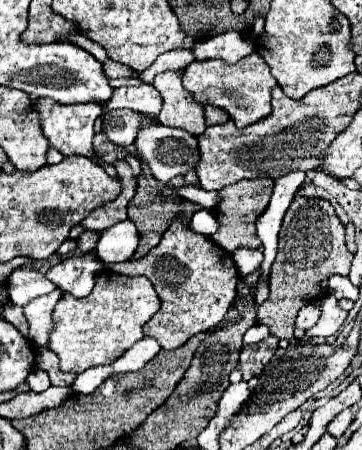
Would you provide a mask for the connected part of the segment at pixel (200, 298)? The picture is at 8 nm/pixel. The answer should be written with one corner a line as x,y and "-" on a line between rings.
174,220
160,244
144,258
110,264
108,268
118,274
146,276
154,284
162,306
144,324
144,334
156,338
164,350
176,350
186,344
190,336
218,326
236,298
236,286
240,280
232,256
206,236
192,232
182,220

